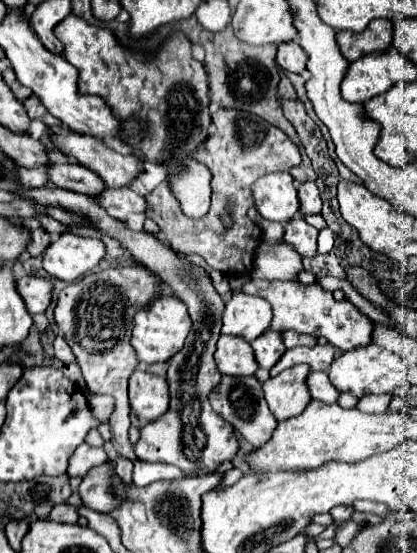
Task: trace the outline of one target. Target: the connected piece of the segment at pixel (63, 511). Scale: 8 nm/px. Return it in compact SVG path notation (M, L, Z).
M55 505L51 513L45 517L45 521L57 521L57 523L77 523L77 507L71 505Z

